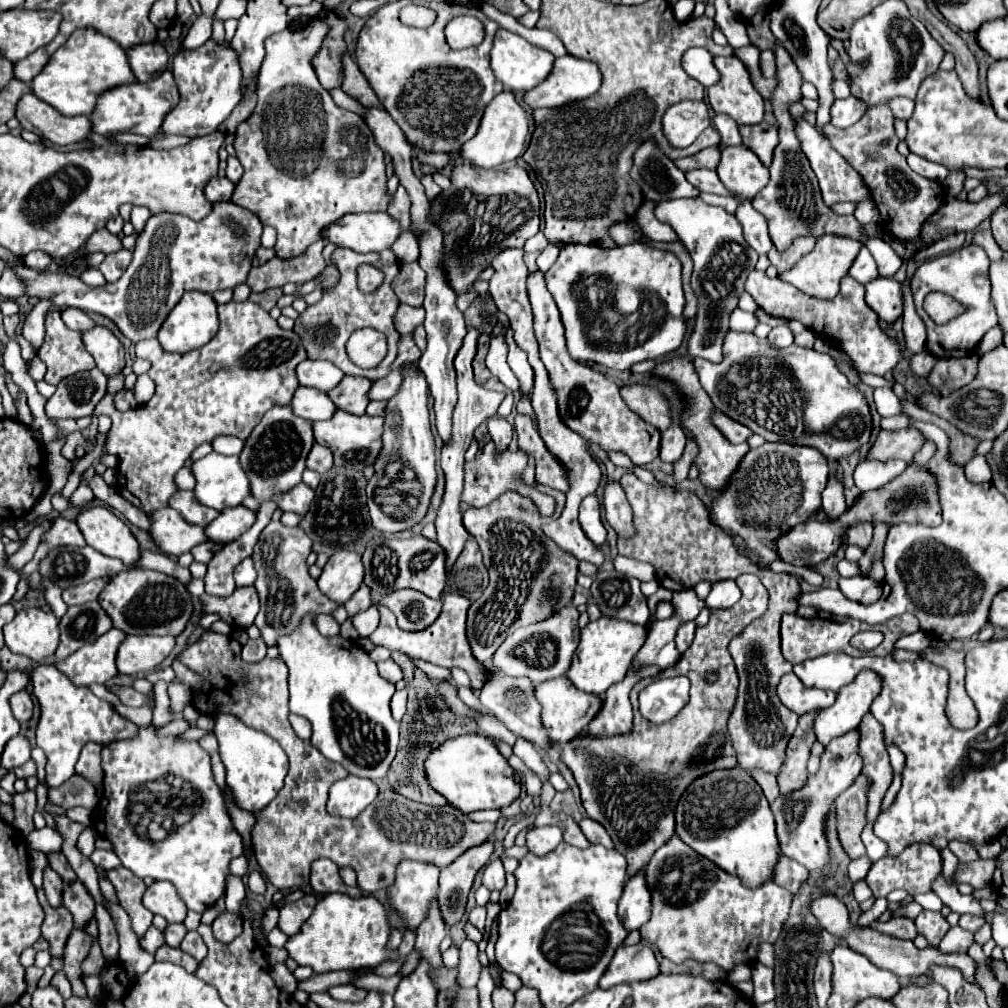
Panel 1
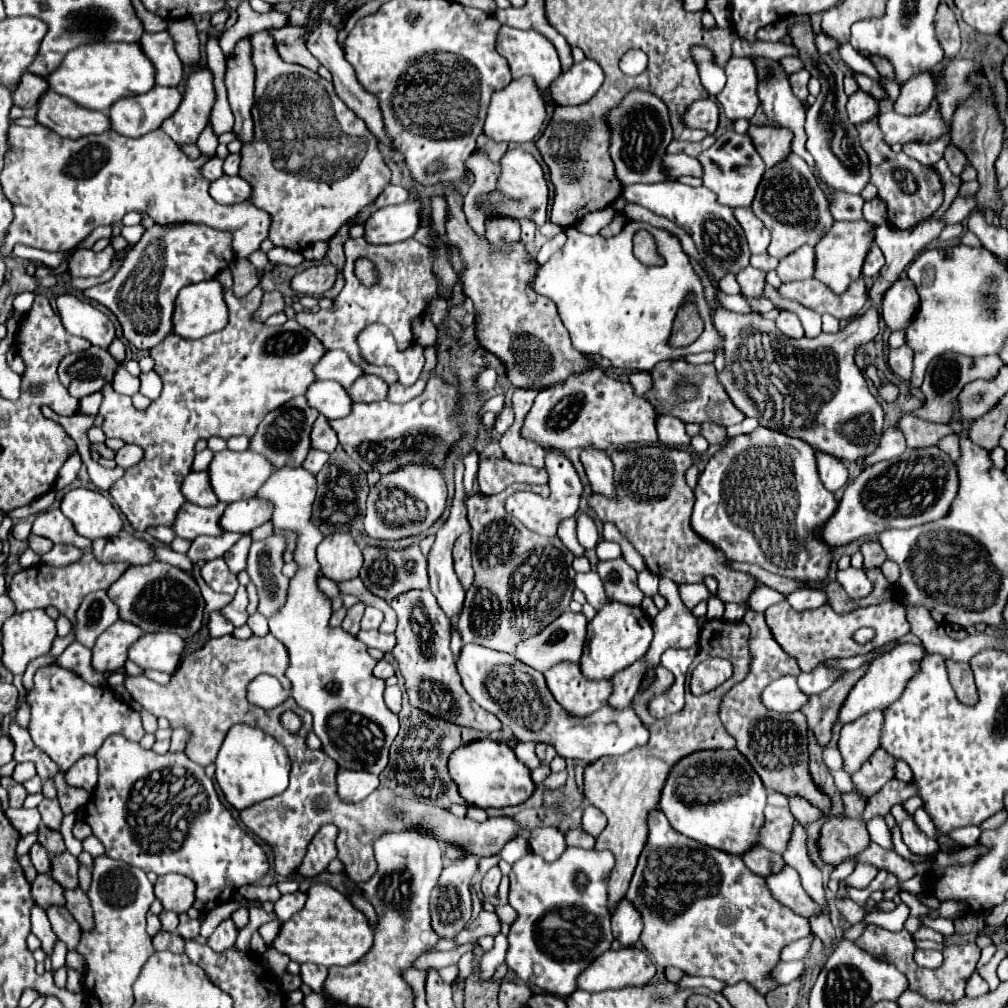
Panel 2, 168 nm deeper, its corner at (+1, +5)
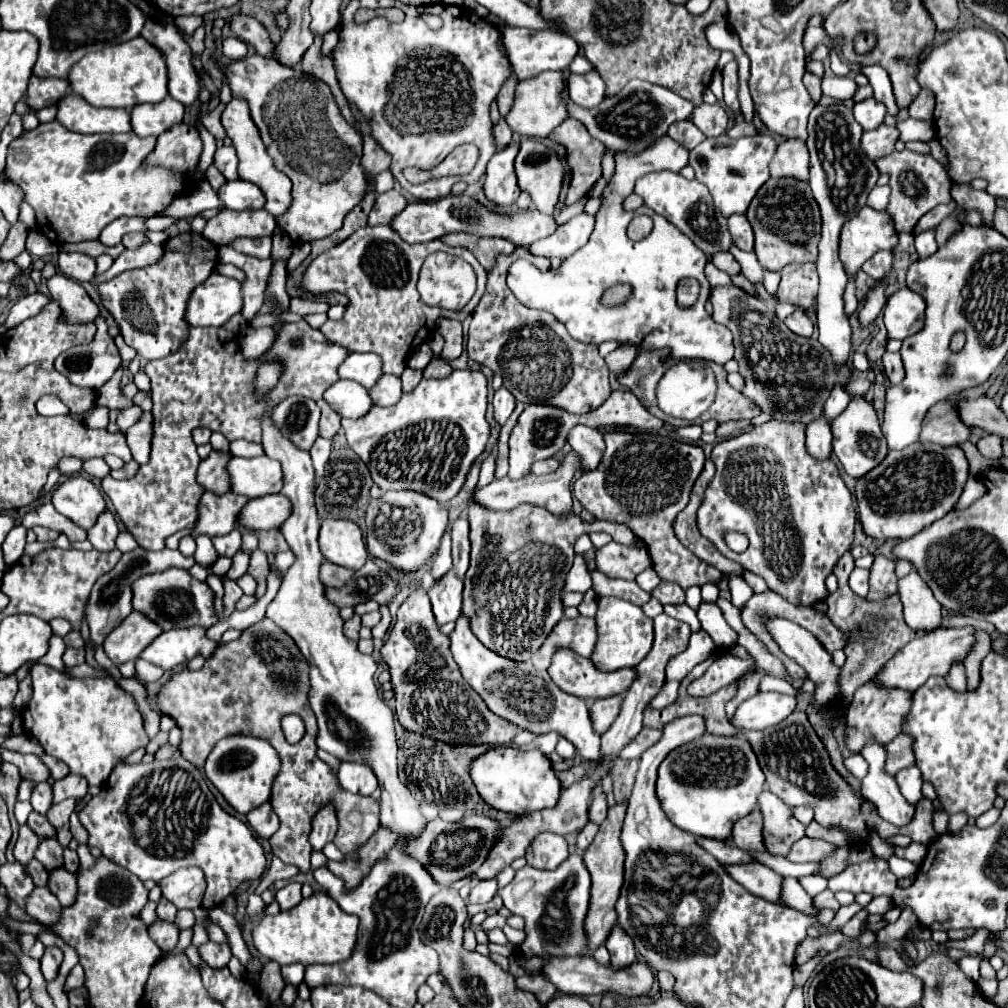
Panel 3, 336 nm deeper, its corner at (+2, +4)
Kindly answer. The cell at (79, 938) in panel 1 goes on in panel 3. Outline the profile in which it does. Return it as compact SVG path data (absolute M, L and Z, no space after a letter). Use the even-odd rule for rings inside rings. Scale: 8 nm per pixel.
M35 887L31 897L27 899L27 913L47 927L59 921L61 911L63 907L59 905L59 899L47 887Z

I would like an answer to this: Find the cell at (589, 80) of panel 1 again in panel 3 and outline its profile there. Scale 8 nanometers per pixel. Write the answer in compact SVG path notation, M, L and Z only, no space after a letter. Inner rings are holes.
M591 69L585 75L571 73L567 83L569 83L569 97L581 107L591 109L605 99L605 81L595 69Z

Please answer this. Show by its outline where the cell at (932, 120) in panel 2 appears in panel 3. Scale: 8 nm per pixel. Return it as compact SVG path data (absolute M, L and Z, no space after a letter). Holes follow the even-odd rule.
M879 125L873 131L863 133L861 137L861 149L869 155L869 159L879 159L895 151L895 143L899 139L899 131L893 125Z

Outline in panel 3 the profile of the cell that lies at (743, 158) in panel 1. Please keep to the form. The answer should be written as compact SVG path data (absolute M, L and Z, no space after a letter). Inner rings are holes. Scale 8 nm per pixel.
M723 133L697 145L689 155L689 165L695 169L695 179L709 187L713 203L721 209L721 213L725 217L731 217L733 213L745 213L757 189L769 179L769 161L775 147L777 143L763 133L739 139L731 139Z

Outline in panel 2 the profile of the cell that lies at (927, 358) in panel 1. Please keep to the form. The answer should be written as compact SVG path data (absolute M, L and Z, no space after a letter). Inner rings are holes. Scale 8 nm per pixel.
M900 346L888 352L888 366L902 380L910 380L912 376L912 350L908 346Z

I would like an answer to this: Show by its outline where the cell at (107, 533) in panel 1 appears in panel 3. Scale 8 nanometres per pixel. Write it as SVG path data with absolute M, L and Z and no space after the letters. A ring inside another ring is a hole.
M81 475L67 479L53 491L53 507L83 529L91 529L107 509L101 491Z

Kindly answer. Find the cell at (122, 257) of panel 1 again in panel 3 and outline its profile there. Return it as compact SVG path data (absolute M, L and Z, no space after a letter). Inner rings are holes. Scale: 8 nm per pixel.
M59 253L59 269L63 275L75 281L91 281L97 263L85 253Z

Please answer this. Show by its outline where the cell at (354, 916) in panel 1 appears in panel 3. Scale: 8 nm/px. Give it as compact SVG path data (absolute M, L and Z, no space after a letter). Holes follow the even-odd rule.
M313 891L293 909L281 911L275 917L263 917L253 929L253 943L263 957L273 959L279 965L297 961L303 965L339 963L351 957L357 943L357 929L359 917L347 915L331 897L327 897L327 893Z

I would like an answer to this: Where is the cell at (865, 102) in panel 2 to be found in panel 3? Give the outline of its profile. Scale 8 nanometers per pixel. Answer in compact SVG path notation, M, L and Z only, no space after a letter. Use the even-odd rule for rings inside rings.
M865 99L865 101L859 101L855 103L853 107L853 115L855 115L855 121L863 127L863 131L871 131L875 129L877 125L883 123L885 119L885 105L879 103L877 99Z

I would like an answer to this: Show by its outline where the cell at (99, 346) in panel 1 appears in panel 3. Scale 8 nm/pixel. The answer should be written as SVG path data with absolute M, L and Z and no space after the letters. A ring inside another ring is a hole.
M57 273L47 281L47 287L51 291L51 299L59 303L65 323L87 325L95 323L97 317L101 315L99 307L91 301L87 291L77 281Z

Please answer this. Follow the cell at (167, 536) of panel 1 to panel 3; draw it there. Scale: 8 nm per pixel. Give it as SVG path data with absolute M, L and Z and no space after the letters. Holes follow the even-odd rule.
M231 491L225 495L203 493L199 501L199 523L195 523L191 529L191 537L219 537L231 533L237 527L237 513L247 501L247 497L235 495Z

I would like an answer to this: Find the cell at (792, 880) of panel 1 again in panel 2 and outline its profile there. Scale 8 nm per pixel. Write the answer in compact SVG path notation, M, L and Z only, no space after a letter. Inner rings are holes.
M752 846L748 852L744 852L740 856L744 860L744 864L756 872L758 876L768 876L772 872L778 872L780 868L784 868L784 860L780 854L776 852L768 852L766 848L760 846Z

